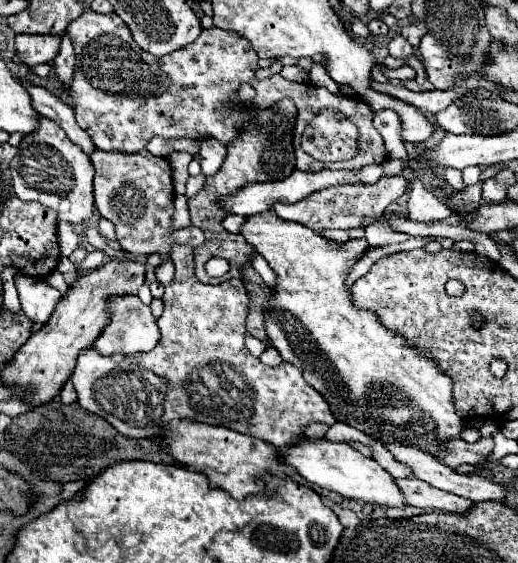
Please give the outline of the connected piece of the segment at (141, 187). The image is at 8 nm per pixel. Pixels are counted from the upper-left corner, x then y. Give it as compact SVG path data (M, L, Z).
M95 150L89 156L95 168L95 208L99 214L115 224L117 242L129 254L153 254L157 252L163 260L171 254L171 244L187 244L201 246L205 242L205 234L195 228L171 230L173 216L173 182L171 182L171 166L165 158L153 156L147 150L139 150L135 154L127 154L121 150Z

